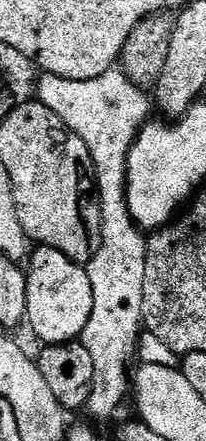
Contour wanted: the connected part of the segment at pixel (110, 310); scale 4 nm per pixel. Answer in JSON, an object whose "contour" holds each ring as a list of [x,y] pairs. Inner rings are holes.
{"contour":[[[115,67],[104,71],[104,75],[100,75],[96,79],[84,79],[83,81],[73,81],[72,79],[64,79],[57,77],[51,73],[39,76],[36,84],[36,97],[41,101],[44,107],[48,107],[53,111],[61,121],[68,126],[76,135],[80,135],[80,139],[84,139],[84,143],[88,147],[88,151],[92,155],[92,163],[94,164],[94,175],[98,183],[98,195],[102,199],[102,242],[96,251],[96,255],[91,259],[88,272],[90,275],[90,282],[92,283],[92,315],[88,319],[88,327],[84,327],[81,335],[81,343],[84,347],[88,347],[88,355],[92,355],[92,367],[94,368],[94,382],[92,383],[92,395],[88,395],[88,403],[85,405],[85,412],[90,412],[92,416],[98,421],[106,421],[118,408],[121,407],[125,401],[128,401],[128,390],[132,385],[132,368],[130,369],[130,360],[133,362],[136,357],[136,350],[140,340],[140,326],[142,325],[142,292],[144,291],[144,267],[146,266],[146,242],[147,238],[144,236],[143,230],[135,225],[130,208],[126,202],[126,164],[128,163],[128,155],[134,146],[134,140],[138,138],[139,133],[142,131],[142,126],[151,120],[150,109],[152,113],[152,97],[147,90],[136,87],[136,83],[132,83],[132,79],[128,79],[128,75],[122,68]]]}

